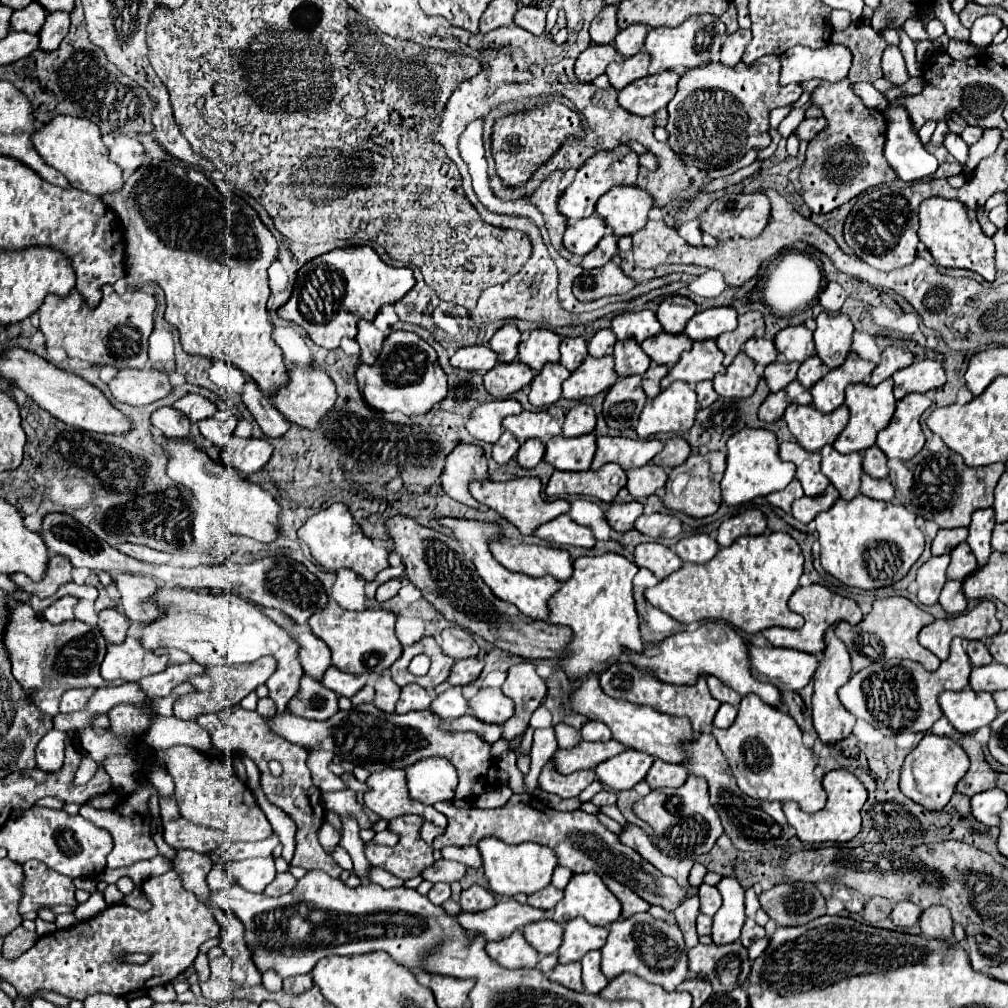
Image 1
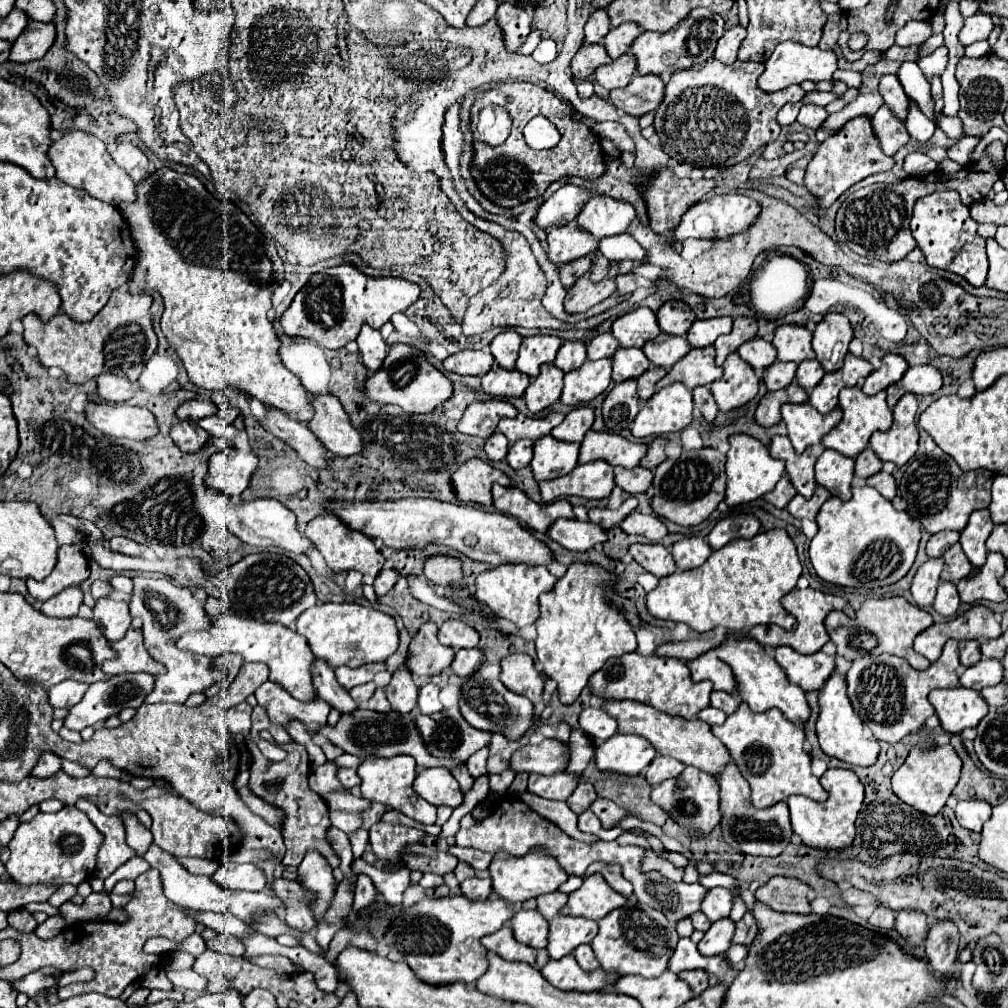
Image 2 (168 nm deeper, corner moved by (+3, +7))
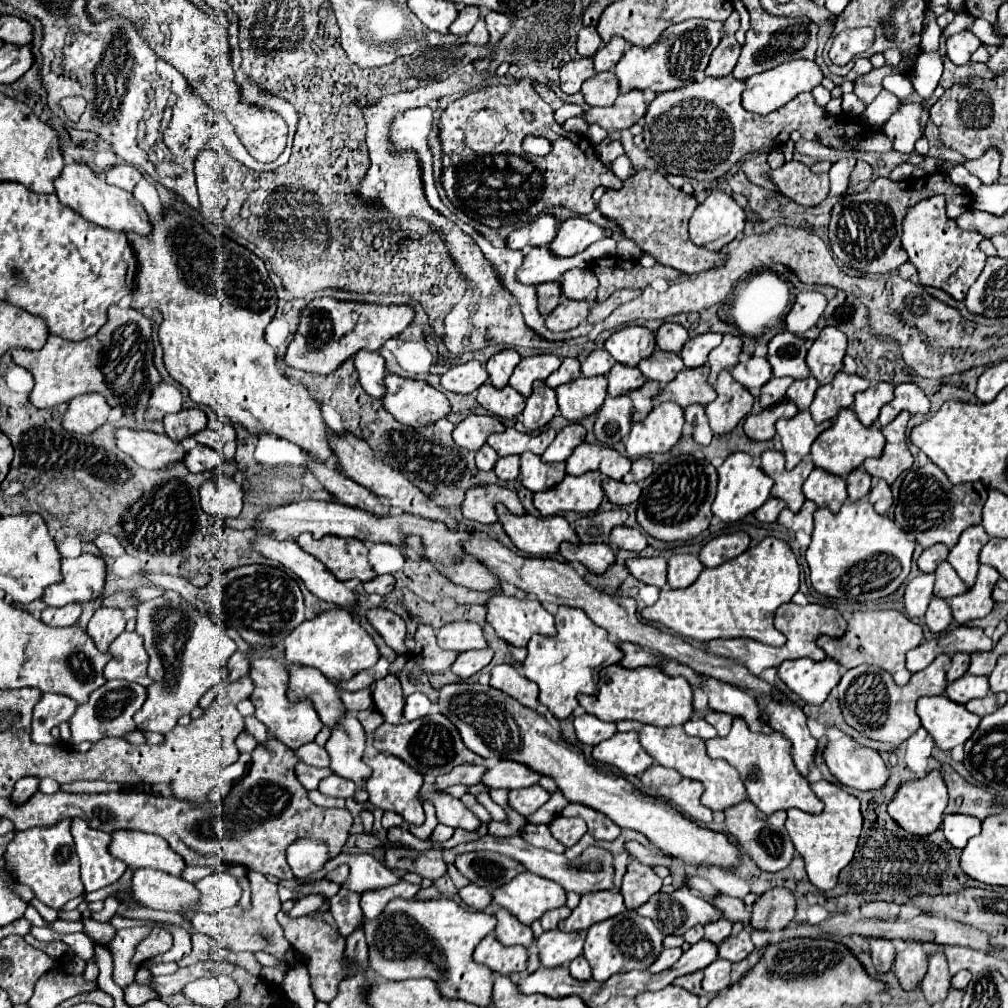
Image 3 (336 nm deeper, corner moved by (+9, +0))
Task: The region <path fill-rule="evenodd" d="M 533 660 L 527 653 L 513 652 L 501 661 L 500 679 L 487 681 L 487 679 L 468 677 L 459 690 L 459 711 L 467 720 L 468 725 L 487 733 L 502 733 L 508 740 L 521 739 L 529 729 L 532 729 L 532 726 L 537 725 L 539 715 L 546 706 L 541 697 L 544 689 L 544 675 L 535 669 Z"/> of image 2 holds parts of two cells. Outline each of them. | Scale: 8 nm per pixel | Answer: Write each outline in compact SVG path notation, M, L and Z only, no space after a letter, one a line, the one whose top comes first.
M513 652L507 655L501 661L500 680L507 689L527 697L539 717L546 707L541 697L544 675L535 669L533 660L527 653Z
M468 677L459 690L459 711L471 727L492 734L502 733L508 740L521 739L532 726L539 723L533 703L527 697L507 689L500 679L487 681Z

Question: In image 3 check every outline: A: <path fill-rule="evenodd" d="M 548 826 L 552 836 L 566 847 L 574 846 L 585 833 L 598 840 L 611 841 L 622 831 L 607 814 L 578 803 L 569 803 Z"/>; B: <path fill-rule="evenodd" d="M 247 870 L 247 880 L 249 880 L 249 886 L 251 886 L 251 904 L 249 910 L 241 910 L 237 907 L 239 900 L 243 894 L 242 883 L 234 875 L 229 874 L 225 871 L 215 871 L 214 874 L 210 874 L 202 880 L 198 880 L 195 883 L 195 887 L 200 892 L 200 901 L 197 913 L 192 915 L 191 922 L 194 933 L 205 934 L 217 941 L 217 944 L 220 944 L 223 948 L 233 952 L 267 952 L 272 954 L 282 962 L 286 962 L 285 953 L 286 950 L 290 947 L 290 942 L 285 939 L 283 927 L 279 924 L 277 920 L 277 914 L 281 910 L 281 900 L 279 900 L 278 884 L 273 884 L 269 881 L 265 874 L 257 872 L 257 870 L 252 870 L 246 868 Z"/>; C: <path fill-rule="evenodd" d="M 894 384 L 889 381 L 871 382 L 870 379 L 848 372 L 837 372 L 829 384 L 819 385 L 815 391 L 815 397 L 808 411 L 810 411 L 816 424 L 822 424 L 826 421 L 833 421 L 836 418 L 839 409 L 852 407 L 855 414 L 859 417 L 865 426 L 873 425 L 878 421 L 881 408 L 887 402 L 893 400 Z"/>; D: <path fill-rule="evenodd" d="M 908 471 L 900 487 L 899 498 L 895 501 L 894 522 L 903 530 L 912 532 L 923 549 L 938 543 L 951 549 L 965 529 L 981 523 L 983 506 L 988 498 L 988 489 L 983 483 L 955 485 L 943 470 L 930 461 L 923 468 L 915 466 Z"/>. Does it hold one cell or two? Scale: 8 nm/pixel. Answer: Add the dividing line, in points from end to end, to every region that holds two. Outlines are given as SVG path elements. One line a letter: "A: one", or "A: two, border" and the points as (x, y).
A: two, border (561, 815), (579, 817), (585, 823), (588, 832)
B: two, border (236, 906), (228, 907), (215, 913), (198, 911)
C: two, border (871, 382), (853, 397), (852, 406)
D: one

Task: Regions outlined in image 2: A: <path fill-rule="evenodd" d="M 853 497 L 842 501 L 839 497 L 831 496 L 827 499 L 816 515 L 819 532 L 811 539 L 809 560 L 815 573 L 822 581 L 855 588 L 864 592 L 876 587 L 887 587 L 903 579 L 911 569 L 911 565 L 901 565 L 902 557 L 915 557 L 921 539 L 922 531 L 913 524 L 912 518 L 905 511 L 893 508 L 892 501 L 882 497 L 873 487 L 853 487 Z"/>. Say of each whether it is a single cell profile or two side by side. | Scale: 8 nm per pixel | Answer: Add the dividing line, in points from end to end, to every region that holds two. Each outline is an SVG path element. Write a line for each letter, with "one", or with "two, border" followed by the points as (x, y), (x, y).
A: one

